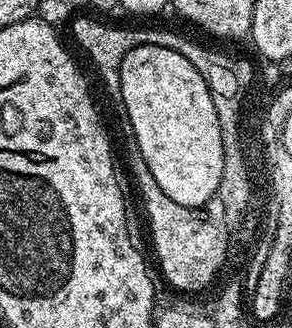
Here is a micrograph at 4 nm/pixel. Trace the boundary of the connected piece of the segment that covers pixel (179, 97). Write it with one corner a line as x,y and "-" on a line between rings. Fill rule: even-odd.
138,46
125,56
121,64
121,84
117,91
123,97
123,110
127,113
127,122
131,125
134,145
138,146
145,164
149,164
149,172
153,172
153,180
169,196
169,200
177,200
177,204
186,206
203,206
209,199
216,197
221,184
223,154
221,124
218,123
217,111
213,108
213,96
209,87
173,48
160,46

